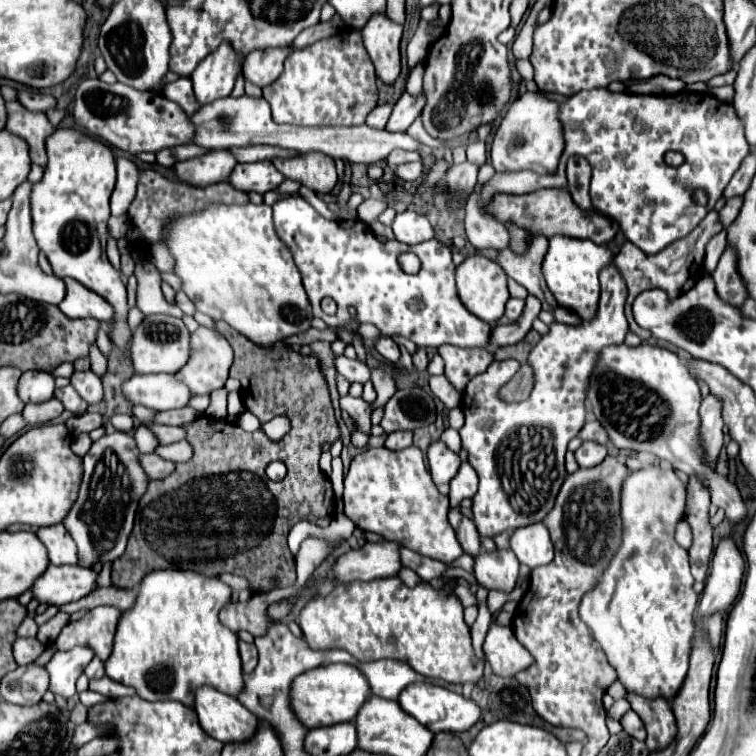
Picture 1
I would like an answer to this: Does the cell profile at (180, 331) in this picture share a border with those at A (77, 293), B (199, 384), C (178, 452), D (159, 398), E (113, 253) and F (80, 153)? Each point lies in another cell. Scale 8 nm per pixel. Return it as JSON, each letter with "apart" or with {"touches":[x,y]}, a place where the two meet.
{"A":"apart","B":{"touches":[188,354]},"C":"apart","D":{"touches":[154,373]},"E":"apart","F":{"touches":[129,340]}}

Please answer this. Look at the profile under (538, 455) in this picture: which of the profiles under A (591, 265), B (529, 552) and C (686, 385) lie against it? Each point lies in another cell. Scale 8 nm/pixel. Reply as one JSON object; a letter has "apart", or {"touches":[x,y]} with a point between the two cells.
{"A":{"touches":[599,294]},"B":{"touches":[527,525]},"C":{"touches":[592,373]}}

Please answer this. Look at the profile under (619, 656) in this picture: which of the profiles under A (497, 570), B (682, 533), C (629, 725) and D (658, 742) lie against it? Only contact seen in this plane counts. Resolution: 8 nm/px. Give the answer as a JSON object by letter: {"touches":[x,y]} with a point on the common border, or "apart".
{"A":"apart","B":{"touches":[676,539]},"C":"apart","D":{"touches":[646,697]}}

